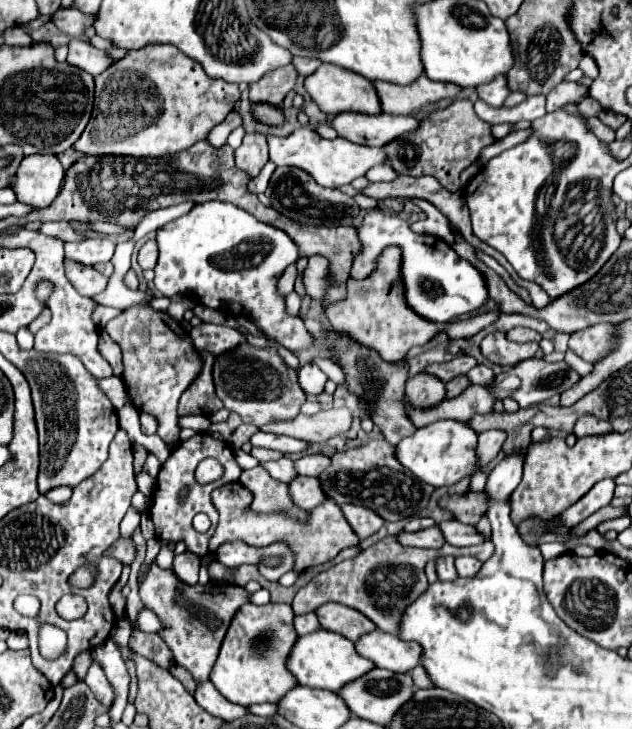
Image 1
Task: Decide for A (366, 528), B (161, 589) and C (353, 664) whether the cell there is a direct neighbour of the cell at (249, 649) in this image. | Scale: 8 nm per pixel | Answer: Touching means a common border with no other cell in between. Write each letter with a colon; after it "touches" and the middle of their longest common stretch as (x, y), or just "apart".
A: apart
B: touches (224, 637)
C: touches (285, 662)

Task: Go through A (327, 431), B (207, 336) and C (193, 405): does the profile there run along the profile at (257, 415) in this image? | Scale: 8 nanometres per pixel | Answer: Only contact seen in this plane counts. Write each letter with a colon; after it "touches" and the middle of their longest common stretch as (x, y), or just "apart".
A: touches (279, 419)
B: touches (230, 348)
C: touches (214, 384)

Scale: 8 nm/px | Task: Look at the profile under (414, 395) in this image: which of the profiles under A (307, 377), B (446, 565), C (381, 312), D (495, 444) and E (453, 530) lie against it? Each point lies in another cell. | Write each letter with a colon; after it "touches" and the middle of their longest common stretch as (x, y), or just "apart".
A: apart
B: apart
C: apart
D: apart
E: apart

